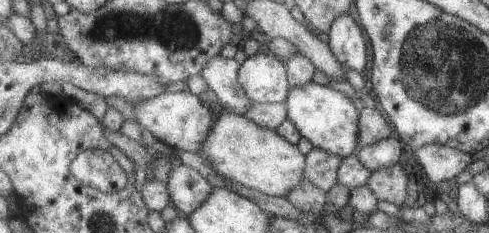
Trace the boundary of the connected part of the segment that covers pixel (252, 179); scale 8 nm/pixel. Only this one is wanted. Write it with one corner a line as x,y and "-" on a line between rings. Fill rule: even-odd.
224,112
218,116
208,139
203,143
202,152
207,155
207,161
220,176
240,182
252,189
260,190
269,196
286,198
290,192
301,186
305,179
307,155
304,155
298,145
294,145
276,130
264,128
249,120
245,115
236,112

